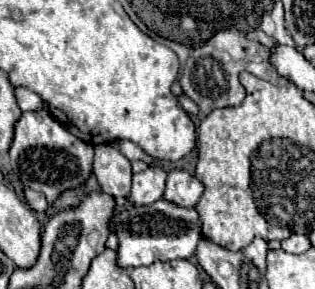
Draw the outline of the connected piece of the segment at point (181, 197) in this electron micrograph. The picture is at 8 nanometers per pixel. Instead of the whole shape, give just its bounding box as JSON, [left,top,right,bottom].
[164,169,204,207]

